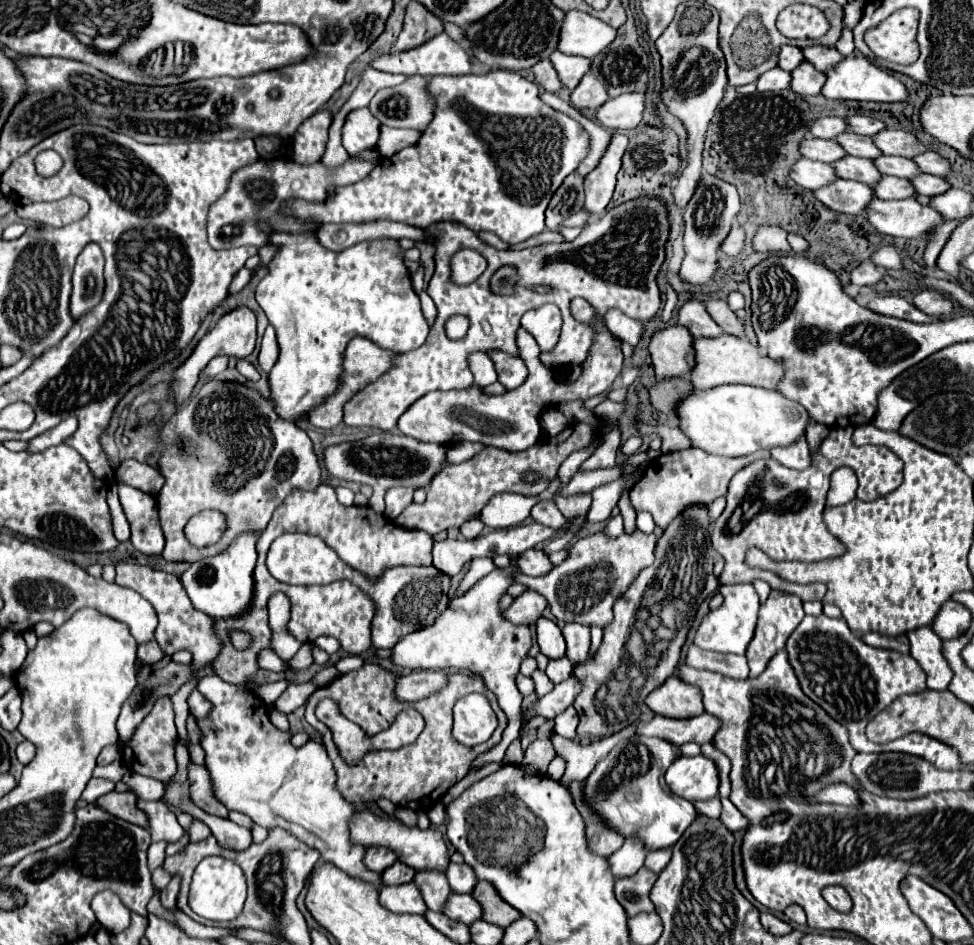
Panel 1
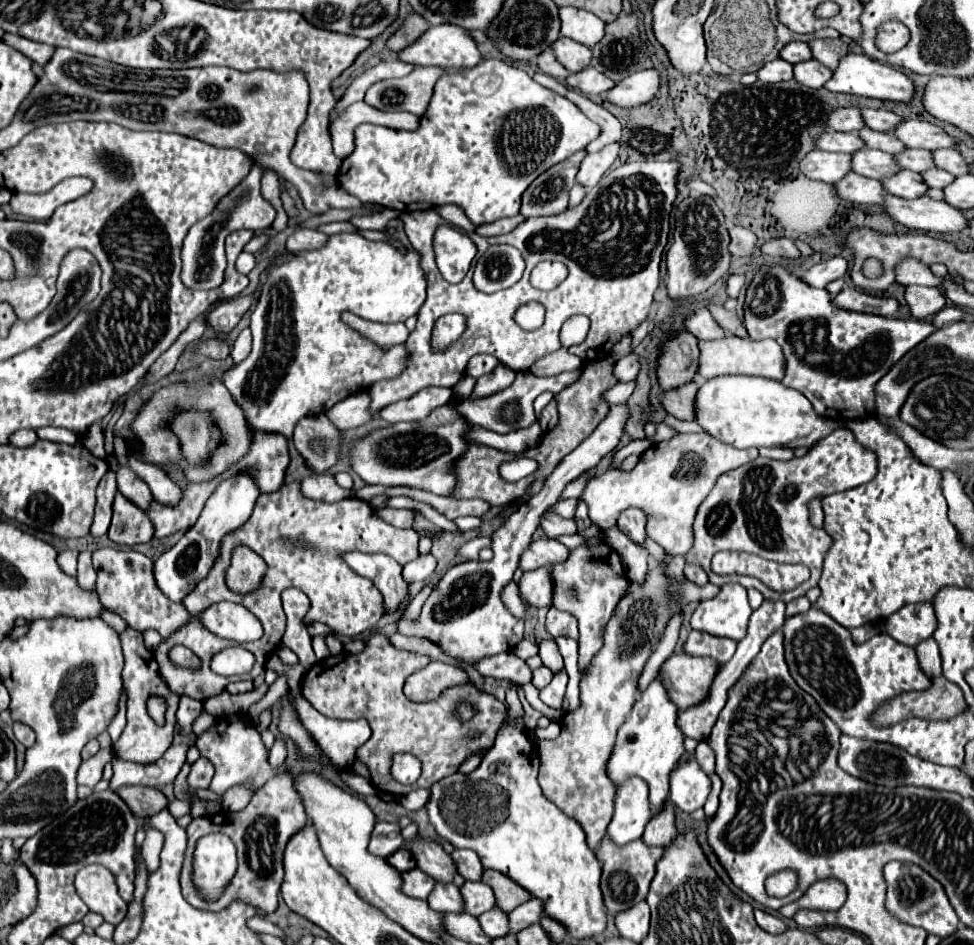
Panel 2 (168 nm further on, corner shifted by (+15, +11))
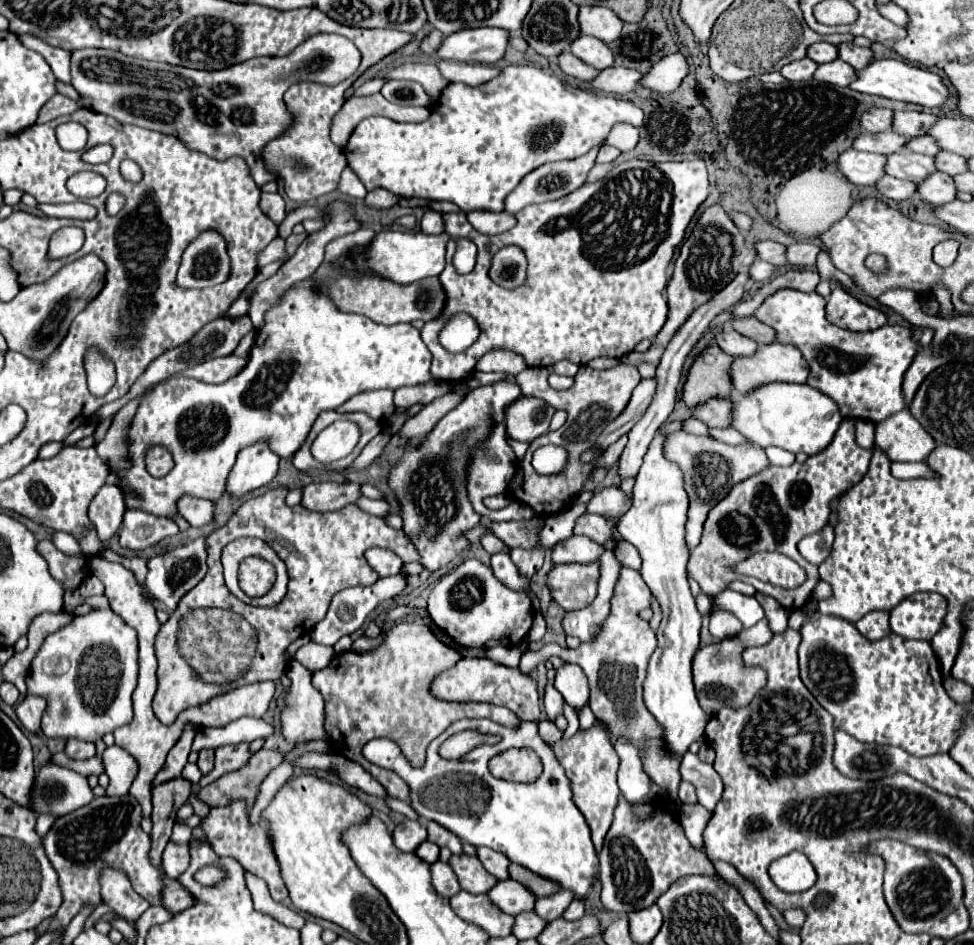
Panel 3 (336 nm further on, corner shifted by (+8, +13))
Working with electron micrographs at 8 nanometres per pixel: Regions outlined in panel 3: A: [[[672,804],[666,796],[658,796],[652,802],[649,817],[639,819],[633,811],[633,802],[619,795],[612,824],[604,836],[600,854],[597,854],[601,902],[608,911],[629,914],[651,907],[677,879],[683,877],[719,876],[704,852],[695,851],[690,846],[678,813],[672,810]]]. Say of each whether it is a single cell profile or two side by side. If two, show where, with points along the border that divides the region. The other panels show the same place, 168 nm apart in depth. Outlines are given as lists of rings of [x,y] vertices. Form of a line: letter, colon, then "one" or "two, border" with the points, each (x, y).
A: one

